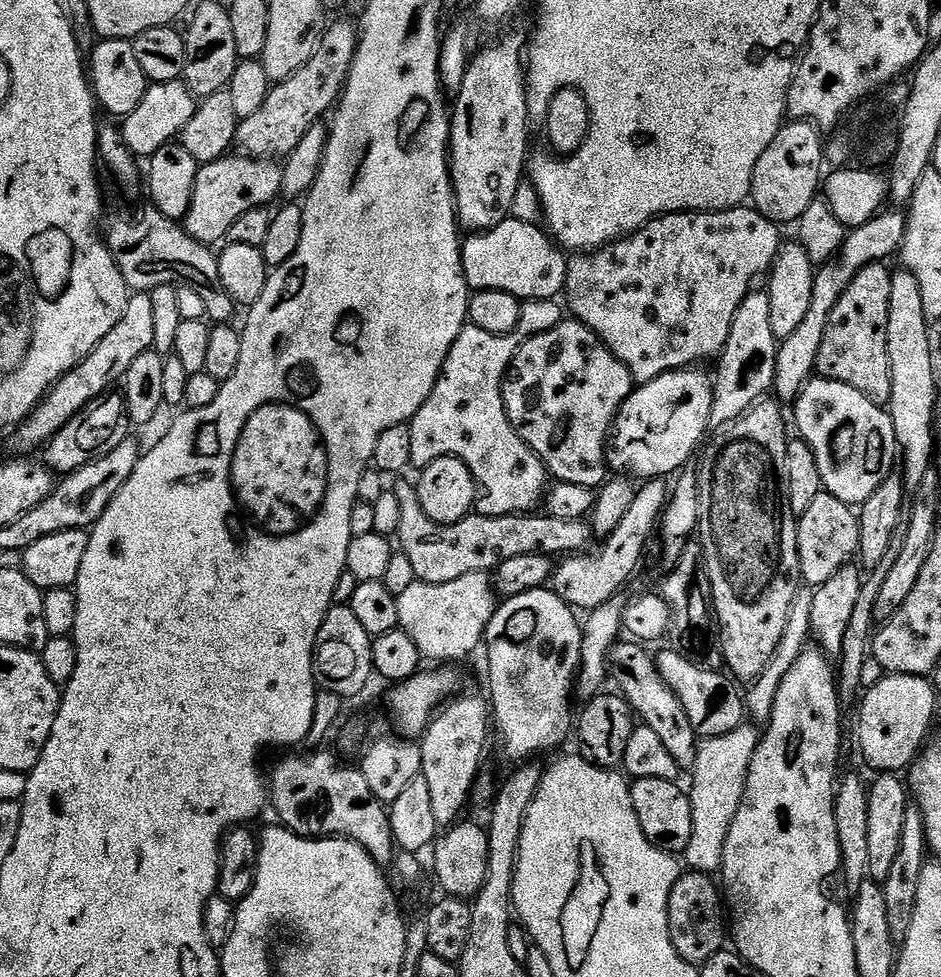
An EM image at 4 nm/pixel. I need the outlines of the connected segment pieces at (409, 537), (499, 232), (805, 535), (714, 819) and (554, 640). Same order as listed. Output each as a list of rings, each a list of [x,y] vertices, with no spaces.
[[[415,483],[395,485],[395,494],[398,498],[399,519],[398,537],[399,551],[410,558],[414,565],[414,574],[417,580],[427,584],[441,584],[442,582],[454,582],[454,578],[462,578],[466,574],[475,572],[491,573],[500,567],[500,564],[509,562],[512,558],[519,558],[523,555],[542,555],[551,558],[559,557],[561,554],[576,554],[588,544],[588,539],[593,539],[594,533],[584,520],[578,522],[562,522],[562,518],[554,518],[547,514],[521,514],[519,516],[481,516],[473,514],[456,524],[439,524],[434,522],[422,510],[422,502],[418,502]]]
[[[509,218],[488,232],[467,237],[461,252],[464,277],[471,291],[502,290],[524,302],[551,300],[564,292],[567,257],[539,225]]]
[[[820,491],[818,498],[810,502],[806,514],[798,518],[796,529],[800,574],[805,585],[819,586],[830,582],[838,570],[849,567],[857,559],[860,550],[860,521],[857,513],[828,492]]]
[[[745,722],[730,730],[730,734],[699,741],[696,761],[690,769],[694,830],[690,834],[688,849],[682,853],[686,864],[688,859],[687,867],[691,871],[716,874],[723,869],[730,822],[734,822],[734,814],[738,814],[738,806],[742,806],[750,762],[754,758],[754,750],[760,744],[761,735],[761,729],[757,725]]]
[[[545,586],[507,597],[490,618],[488,629],[484,632],[484,644],[488,648],[487,695],[490,697],[494,728],[500,731],[500,744],[508,760],[528,762],[540,758],[536,756],[558,747],[571,732],[573,735],[572,696],[574,700],[584,637],[581,621],[576,621],[576,616],[577,613],[568,607],[560,595]]]

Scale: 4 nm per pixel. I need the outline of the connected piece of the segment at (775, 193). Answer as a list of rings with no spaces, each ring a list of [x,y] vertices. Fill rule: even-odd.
[[[807,120],[785,123],[778,130],[774,142],[770,142],[766,154],[758,158],[758,166],[754,166],[750,204],[773,224],[795,225],[802,214],[806,214],[810,202],[818,199],[819,192],[816,191],[819,188],[821,191],[826,169],[826,140],[820,136],[823,136],[821,129]]]

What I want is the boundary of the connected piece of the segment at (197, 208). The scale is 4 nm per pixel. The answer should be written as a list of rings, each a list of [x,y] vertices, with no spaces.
[[[229,154],[221,160],[200,165],[194,182],[194,198],[190,198],[190,210],[184,216],[182,226],[198,242],[219,245],[242,214],[255,208],[268,208],[271,200],[280,196],[283,174],[279,163],[254,160],[243,154]]]

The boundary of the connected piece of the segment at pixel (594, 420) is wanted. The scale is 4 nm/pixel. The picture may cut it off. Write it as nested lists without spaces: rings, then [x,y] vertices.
[[[565,318],[561,320],[558,326],[554,326],[537,336],[531,336],[518,350],[518,354],[514,354],[512,364],[508,368],[508,375],[504,378],[504,409],[514,426],[514,430],[527,442],[530,450],[534,450],[536,457],[543,462],[545,468],[559,483],[599,489],[610,476],[610,469],[606,459],[608,437],[611,433],[612,425],[616,422],[616,417],[620,415],[620,407],[623,406],[626,398],[632,393],[633,387],[634,381],[630,370],[626,370],[623,362],[602,342],[602,338],[598,338],[598,334],[594,334],[594,330],[590,330],[590,326],[586,326],[581,320]]]

